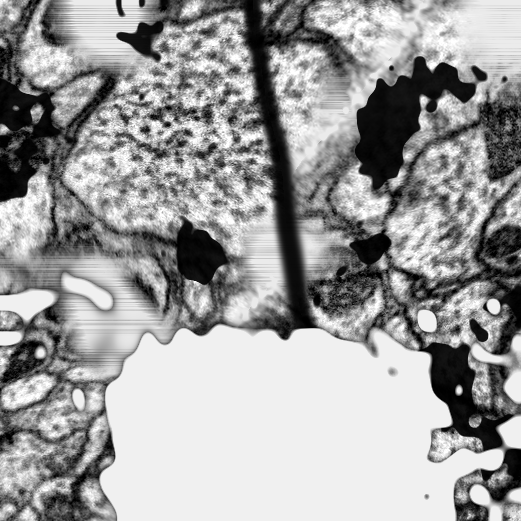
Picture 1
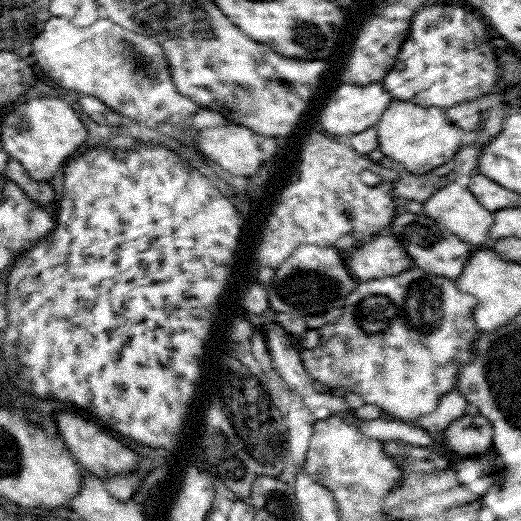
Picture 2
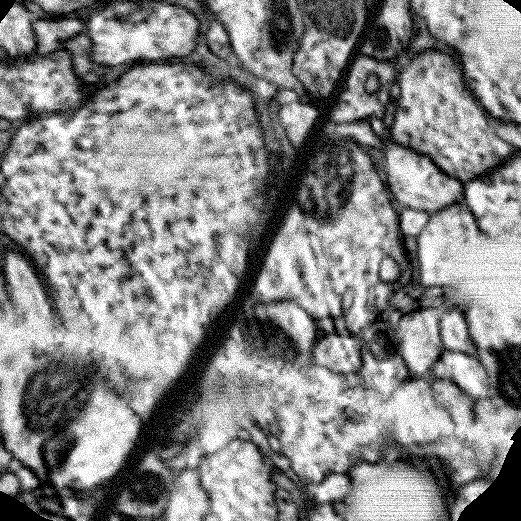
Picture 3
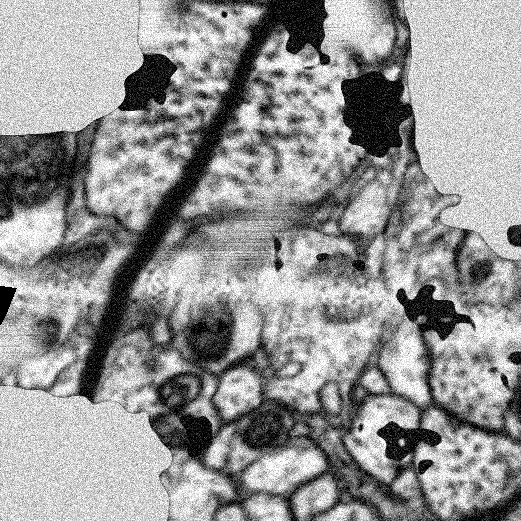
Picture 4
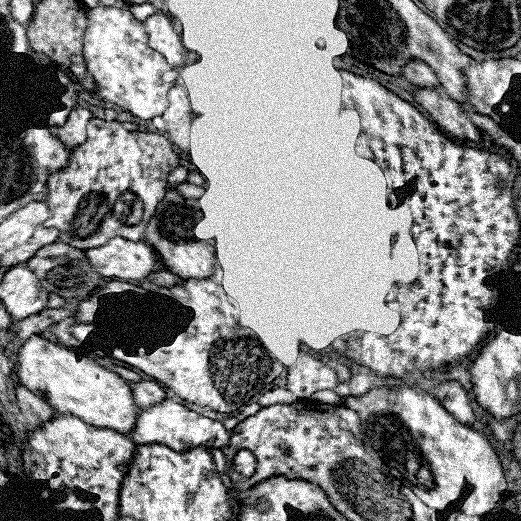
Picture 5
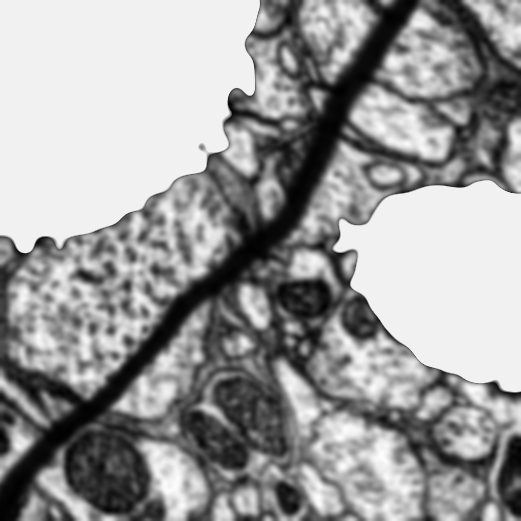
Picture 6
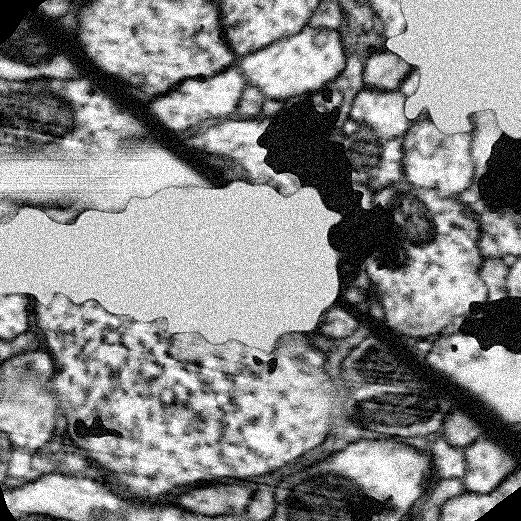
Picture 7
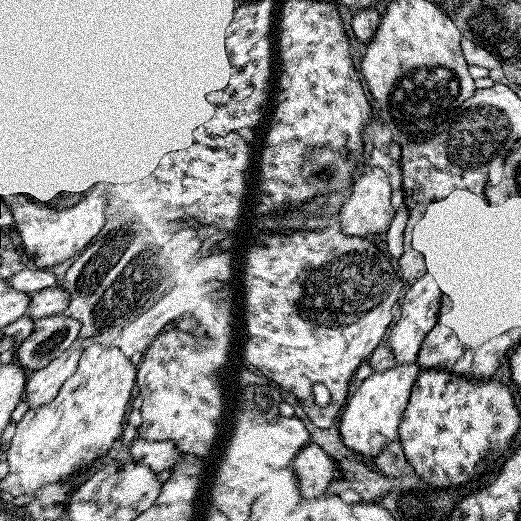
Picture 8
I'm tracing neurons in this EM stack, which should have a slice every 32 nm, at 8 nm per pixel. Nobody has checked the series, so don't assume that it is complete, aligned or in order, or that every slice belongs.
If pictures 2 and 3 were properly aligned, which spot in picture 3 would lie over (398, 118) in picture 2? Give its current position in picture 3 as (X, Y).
(455, 223)

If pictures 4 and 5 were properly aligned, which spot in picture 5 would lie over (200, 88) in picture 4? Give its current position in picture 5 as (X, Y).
(429, 195)

